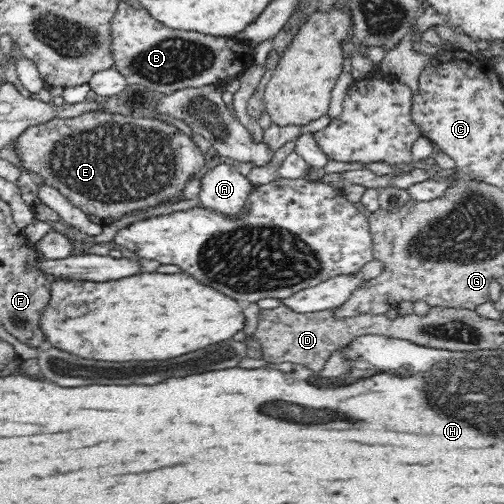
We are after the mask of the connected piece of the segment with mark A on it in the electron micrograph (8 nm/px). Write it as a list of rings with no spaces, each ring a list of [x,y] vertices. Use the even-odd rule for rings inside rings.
[[[220,163],[199,178],[198,199],[203,207],[235,215],[245,205],[252,183],[234,165]]]

